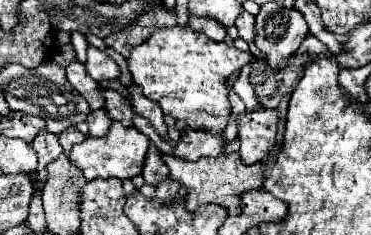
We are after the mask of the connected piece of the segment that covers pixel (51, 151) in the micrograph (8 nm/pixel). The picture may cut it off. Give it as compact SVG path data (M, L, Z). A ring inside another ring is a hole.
M43 129L43 131L39 131L37 137L33 139L31 147L37 151L37 157L39 157L39 167L37 167L35 173L39 175L41 185L43 185L43 183L45 183L45 177L47 177L45 167L47 167L47 163L51 163L53 159L57 159L57 157L61 155L61 145L59 145L57 135L53 135L53 133L49 133L49 131Z

